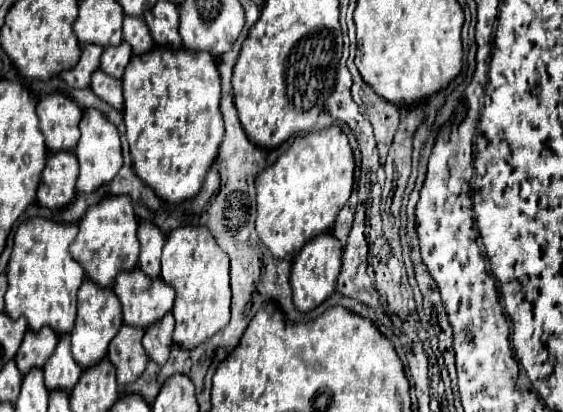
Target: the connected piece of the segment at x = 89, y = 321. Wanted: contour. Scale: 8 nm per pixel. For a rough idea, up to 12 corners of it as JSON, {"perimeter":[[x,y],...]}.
{"perimeter":[[85,280],[77,294],[71,354],[97,364],[119,332],[119,298]]}

